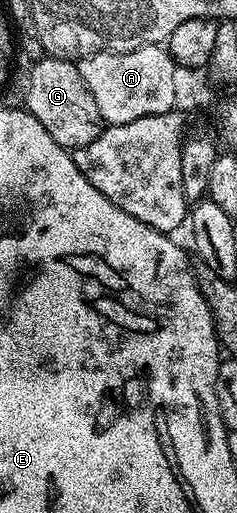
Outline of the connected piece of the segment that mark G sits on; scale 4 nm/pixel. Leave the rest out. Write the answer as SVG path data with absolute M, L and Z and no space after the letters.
M46 55L32 65L29 72L29 85L25 88L23 107L30 112L59 142L67 149L82 148L95 138L99 138L103 121L99 114L99 106L95 106L95 98L91 98L91 90L77 73L77 65L71 60L58 60L56 56Z

